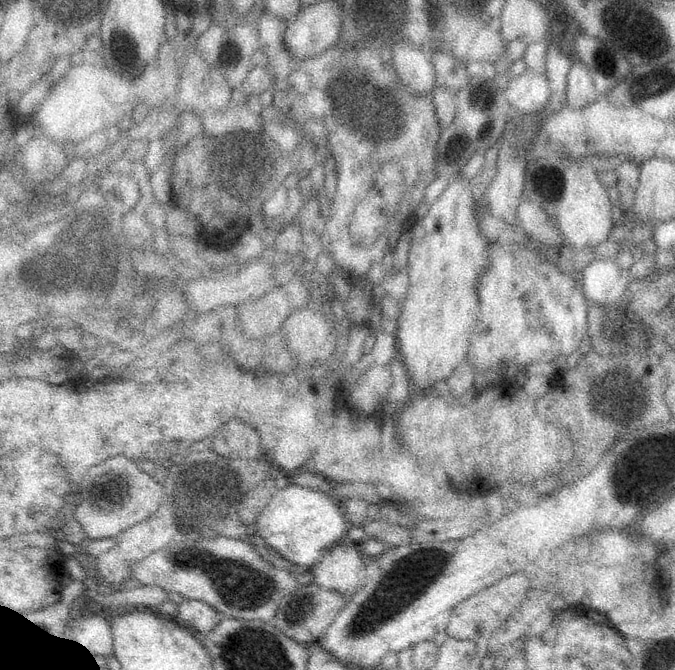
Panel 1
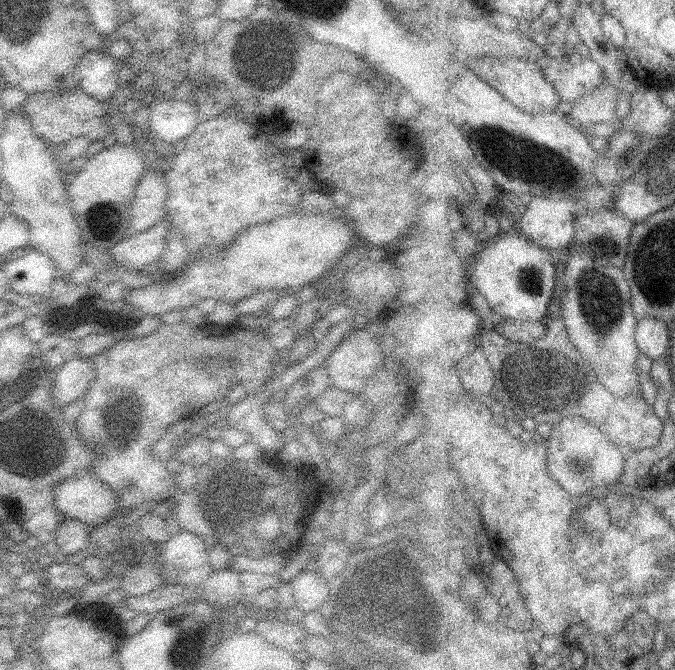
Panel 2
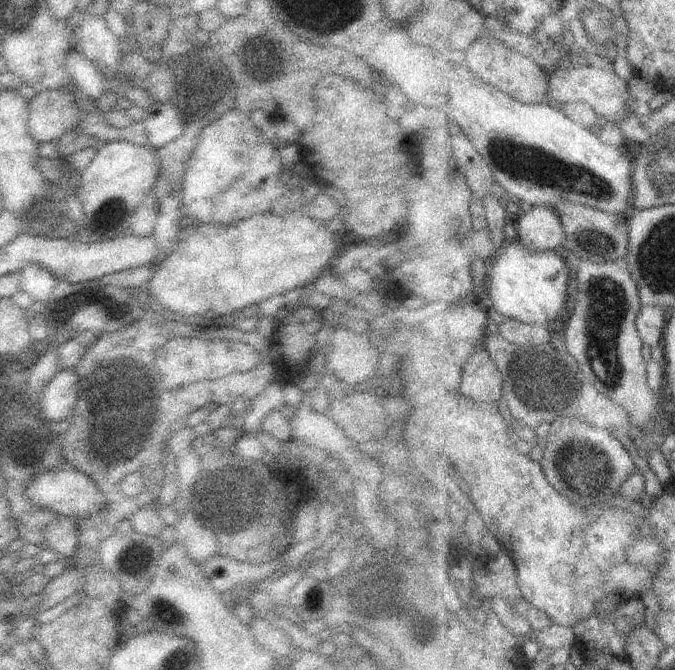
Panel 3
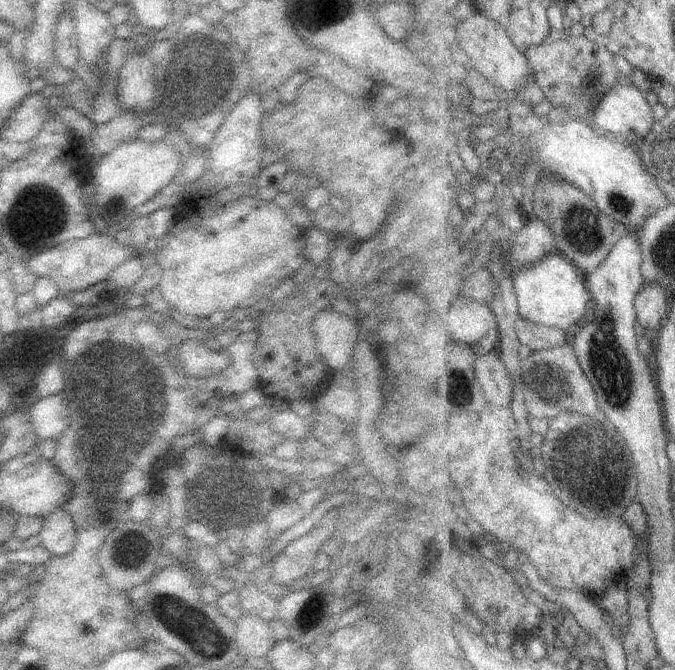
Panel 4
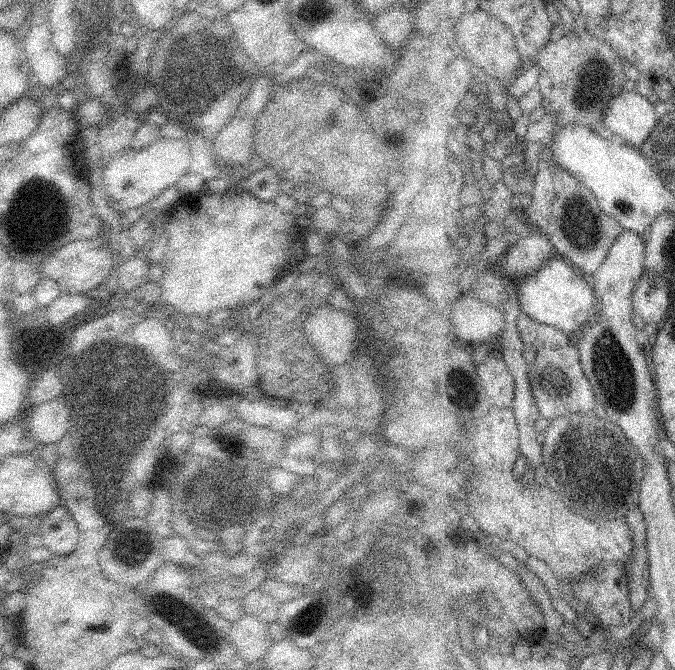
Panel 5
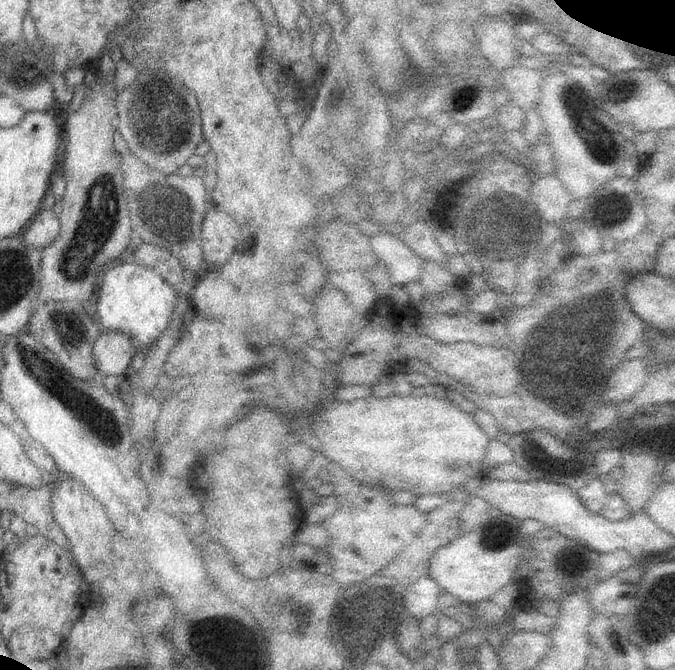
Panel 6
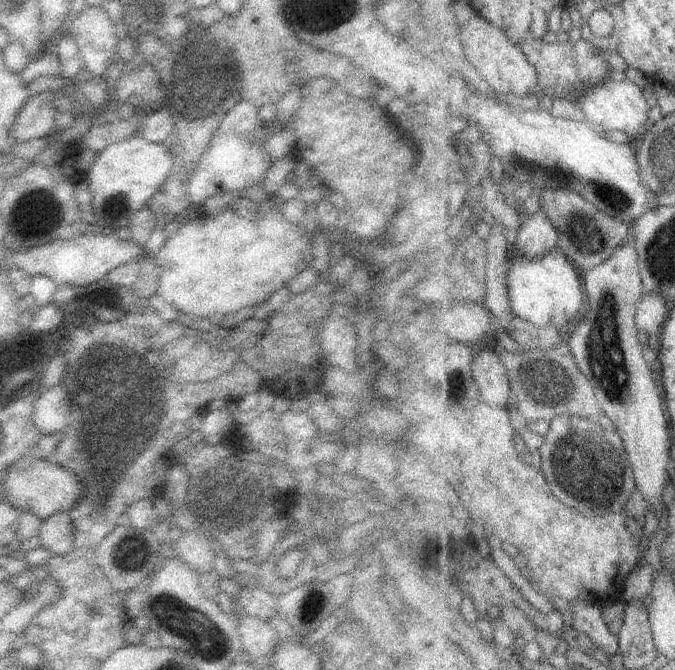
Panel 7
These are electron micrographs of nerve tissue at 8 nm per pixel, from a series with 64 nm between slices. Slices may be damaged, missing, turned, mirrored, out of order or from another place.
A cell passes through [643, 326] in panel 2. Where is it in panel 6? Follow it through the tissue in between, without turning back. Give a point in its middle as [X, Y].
[39, 231]

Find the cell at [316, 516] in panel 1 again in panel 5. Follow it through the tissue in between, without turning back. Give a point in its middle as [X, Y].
[557, 295]

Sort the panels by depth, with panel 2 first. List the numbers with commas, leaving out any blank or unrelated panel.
2, 1, 3, 6, 7, 4, 5

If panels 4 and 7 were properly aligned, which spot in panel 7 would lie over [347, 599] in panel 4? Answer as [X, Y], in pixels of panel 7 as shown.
[347, 599]

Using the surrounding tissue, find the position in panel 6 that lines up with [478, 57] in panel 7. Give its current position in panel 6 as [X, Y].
[101, 537]

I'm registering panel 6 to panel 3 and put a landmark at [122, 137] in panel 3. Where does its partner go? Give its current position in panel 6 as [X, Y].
[460, 601]

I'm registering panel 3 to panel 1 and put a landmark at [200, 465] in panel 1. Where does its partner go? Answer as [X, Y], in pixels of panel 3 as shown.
[516, 397]

